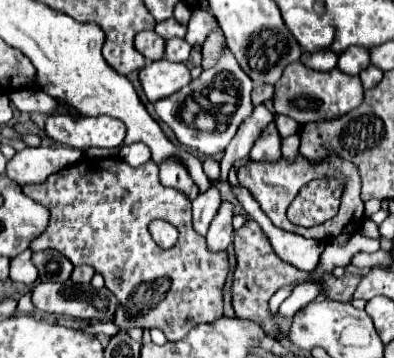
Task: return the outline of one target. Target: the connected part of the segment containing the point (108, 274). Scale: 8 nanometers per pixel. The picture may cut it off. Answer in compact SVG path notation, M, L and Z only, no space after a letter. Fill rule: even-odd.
M120 157L112 159L90 159L78 161L46 179L46 183L26 185L24 193L40 205L50 209L48 229L32 241L30 249L46 251L56 249L72 261L72 265L92 265L106 281L106 287L116 295L118 309L114 323L124 327L158 327L164 331L168 341L178 341L188 335L198 323L212 323L222 317L222 287L228 277L228 255L210 253L206 249L206 239L198 235L192 227L190 201L178 189L168 189L158 181L158 165L152 161L132 167ZM154 219L174 223L180 231L178 243L170 249L162 249L154 243L148 233L148 225Z

